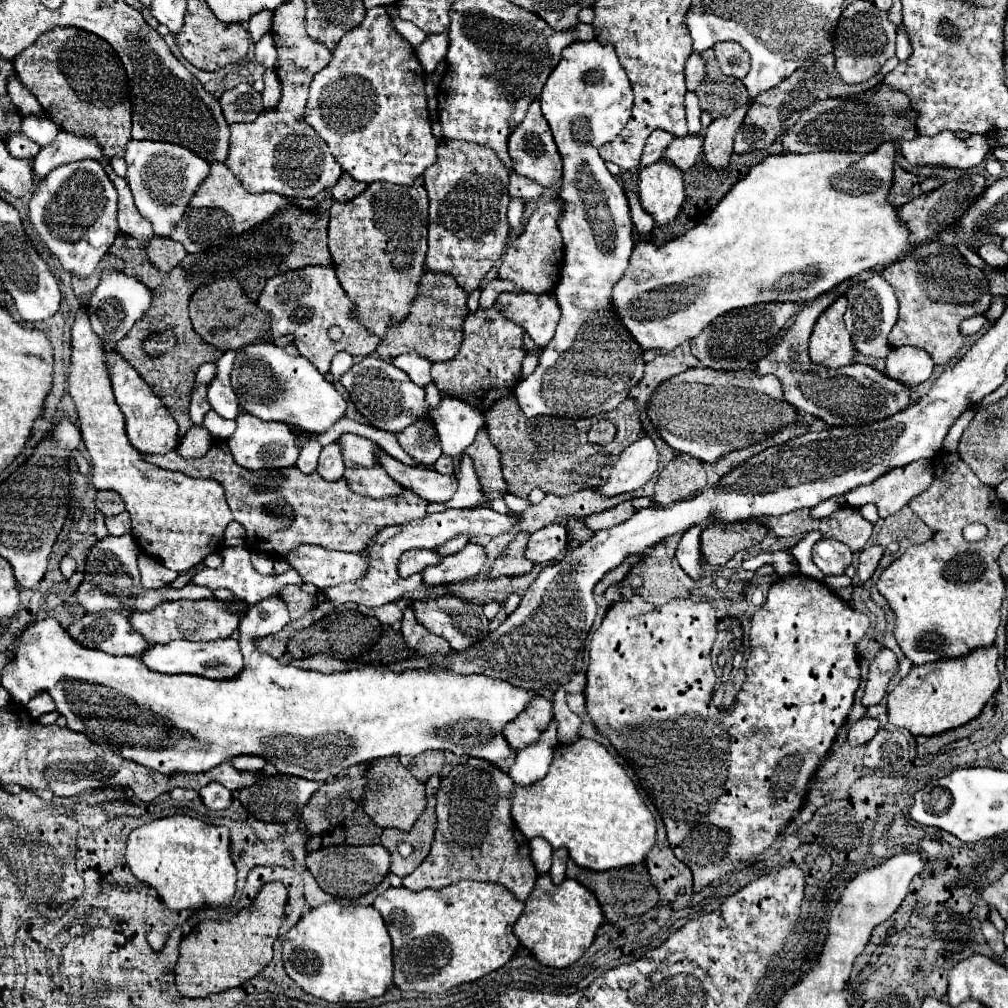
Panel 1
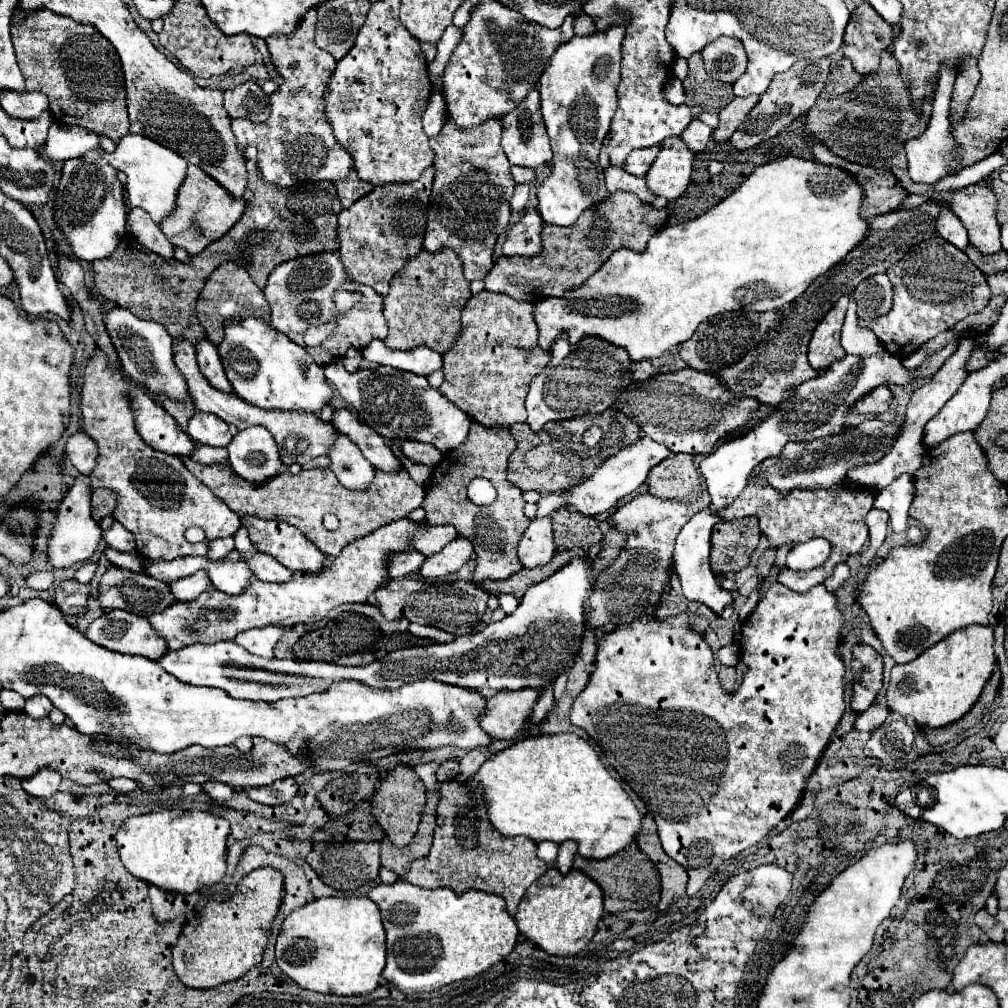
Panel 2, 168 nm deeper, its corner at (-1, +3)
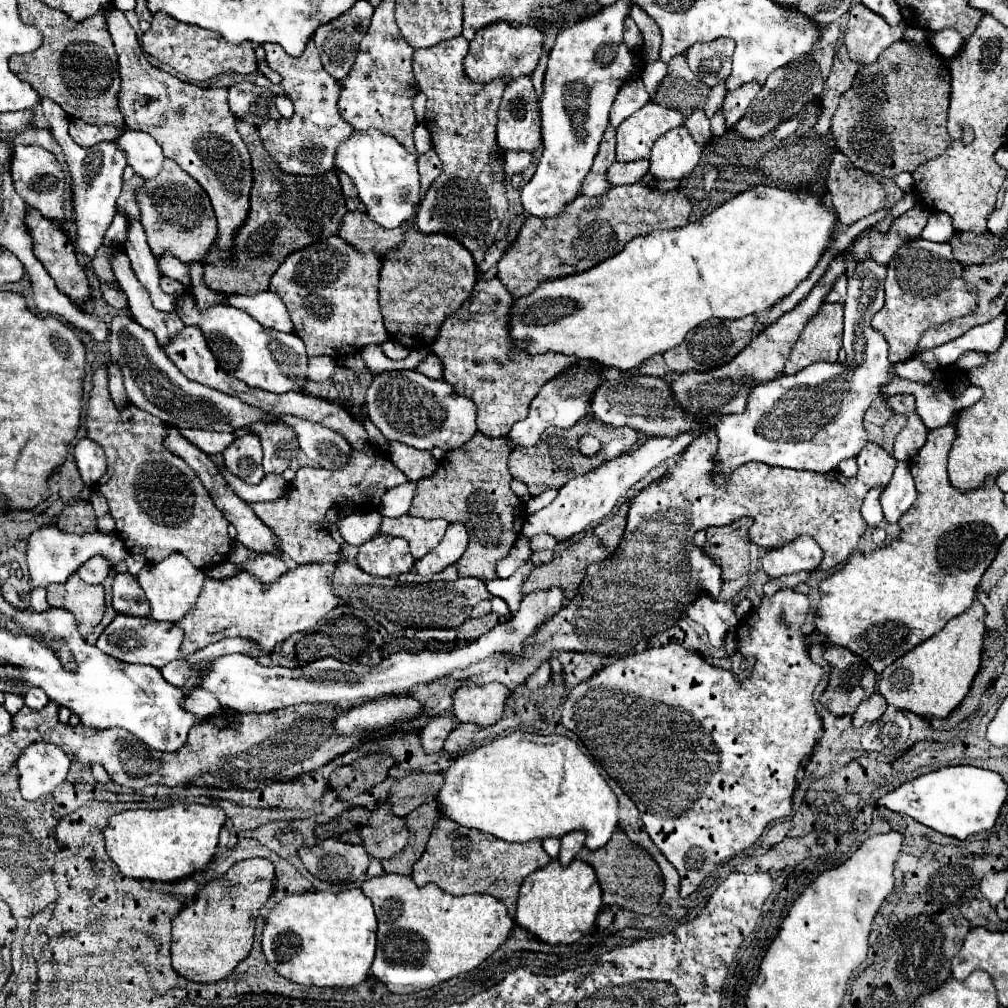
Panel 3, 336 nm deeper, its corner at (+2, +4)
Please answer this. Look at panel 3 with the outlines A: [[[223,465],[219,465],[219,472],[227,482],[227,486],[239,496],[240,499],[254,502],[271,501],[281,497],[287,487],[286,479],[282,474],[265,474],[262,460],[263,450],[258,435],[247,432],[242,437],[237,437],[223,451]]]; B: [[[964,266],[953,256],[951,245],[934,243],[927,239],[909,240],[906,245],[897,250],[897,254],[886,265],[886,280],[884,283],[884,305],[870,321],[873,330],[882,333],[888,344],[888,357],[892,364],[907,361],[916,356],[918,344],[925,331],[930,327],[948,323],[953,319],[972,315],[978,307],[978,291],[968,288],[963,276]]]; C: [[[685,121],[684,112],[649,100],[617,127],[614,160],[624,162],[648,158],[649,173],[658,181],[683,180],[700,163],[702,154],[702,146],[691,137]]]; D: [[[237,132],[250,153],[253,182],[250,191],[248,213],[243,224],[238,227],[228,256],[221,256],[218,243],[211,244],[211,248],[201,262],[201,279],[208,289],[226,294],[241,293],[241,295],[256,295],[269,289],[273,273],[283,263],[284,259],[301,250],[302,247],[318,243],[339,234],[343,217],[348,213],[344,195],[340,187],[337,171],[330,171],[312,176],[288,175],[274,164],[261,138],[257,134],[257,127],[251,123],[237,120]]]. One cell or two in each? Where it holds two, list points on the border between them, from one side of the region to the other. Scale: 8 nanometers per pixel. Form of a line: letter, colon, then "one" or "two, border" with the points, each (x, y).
A: two, border (224, 463), (232, 474), (247, 483), (259, 482), (265, 474)
B: one
C: two, border (683, 124), (670, 128), (662, 134), (652, 144), (648, 158)
D: one

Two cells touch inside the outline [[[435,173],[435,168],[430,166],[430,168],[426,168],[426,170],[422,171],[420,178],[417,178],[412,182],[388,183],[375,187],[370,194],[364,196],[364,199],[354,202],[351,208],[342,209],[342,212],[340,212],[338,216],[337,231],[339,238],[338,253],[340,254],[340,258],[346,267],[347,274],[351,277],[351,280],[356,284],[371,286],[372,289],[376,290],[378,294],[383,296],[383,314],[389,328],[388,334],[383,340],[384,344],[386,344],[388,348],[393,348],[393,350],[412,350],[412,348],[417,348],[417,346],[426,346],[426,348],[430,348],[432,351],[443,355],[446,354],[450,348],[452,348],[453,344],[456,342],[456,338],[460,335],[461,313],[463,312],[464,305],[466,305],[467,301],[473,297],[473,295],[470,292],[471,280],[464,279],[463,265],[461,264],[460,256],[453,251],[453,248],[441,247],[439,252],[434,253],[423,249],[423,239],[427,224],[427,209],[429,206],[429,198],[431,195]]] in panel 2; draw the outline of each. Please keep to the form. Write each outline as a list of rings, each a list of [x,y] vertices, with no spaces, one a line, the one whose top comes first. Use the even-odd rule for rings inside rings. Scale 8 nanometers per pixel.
[[[430,166],[412,182],[375,187],[351,208],[342,209],[338,216],[338,253],[353,282],[371,286],[381,296],[387,296],[395,272],[402,270],[410,258],[421,252],[435,173],[435,168]]]
[[[441,247],[439,252],[434,253],[422,249],[406,262],[402,270],[395,272],[389,282],[388,294],[383,296],[383,314],[389,328],[383,340],[384,344],[393,350],[412,350],[417,346],[426,346],[442,355],[446,354],[460,335],[464,305],[473,297],[470,292],[470,281],[464,279],[460,256],[453,251],[453,248]]]

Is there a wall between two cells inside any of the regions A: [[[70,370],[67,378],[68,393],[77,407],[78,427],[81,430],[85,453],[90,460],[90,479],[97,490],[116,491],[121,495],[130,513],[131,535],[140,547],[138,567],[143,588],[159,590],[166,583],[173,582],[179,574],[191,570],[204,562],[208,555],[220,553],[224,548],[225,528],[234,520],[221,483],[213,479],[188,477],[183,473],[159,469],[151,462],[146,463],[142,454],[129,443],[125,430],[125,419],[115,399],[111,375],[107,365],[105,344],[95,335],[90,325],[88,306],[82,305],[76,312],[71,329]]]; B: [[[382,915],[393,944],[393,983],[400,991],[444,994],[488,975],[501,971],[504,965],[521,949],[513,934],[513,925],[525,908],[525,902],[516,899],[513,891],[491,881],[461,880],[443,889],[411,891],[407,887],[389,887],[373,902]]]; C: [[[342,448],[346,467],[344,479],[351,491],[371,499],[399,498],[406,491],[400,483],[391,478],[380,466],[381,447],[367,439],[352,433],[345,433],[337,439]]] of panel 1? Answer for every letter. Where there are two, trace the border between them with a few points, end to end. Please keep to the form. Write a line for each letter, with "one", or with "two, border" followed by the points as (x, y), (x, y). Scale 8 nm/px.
A: two, border (141, 553), (157, 558), (165, 566), (178, 574)
B: one
C: two, border (379, 466), (354, 466), (346, 468)

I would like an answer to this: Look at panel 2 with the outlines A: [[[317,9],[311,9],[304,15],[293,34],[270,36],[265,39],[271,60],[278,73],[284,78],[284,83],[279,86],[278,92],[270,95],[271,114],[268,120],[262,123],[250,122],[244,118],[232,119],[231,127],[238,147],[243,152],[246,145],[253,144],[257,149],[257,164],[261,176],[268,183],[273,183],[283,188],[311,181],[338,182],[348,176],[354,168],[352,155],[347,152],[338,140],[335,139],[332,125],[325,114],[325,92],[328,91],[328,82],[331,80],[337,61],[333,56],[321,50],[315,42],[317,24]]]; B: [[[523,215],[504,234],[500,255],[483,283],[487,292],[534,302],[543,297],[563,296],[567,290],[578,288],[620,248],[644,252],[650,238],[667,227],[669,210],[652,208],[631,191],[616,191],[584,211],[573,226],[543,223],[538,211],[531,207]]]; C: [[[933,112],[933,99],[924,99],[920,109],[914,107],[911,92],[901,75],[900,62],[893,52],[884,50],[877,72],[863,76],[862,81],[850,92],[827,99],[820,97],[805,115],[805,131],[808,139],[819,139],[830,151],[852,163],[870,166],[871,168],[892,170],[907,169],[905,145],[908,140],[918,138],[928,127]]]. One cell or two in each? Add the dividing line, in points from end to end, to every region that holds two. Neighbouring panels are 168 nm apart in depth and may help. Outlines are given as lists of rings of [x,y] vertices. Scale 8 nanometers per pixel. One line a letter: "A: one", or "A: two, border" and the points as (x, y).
A: one
B: two, border (543, 223), (539, 234), (542, 247), (538, 254), (526, 257), (500, 254)
C: one

